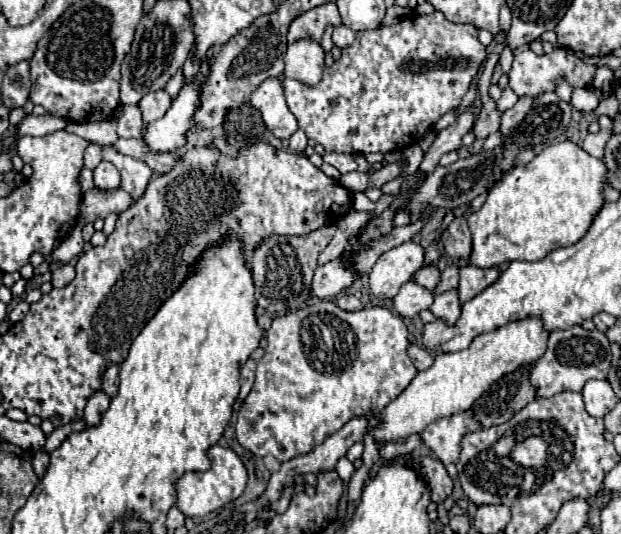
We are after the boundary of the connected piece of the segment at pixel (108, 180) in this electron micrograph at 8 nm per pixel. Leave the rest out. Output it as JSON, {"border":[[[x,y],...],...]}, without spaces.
{"border":[[[100,162],[94,170],[94,184],[100,190],[118,190],[120,188],[120,172],[110,162]]]}

